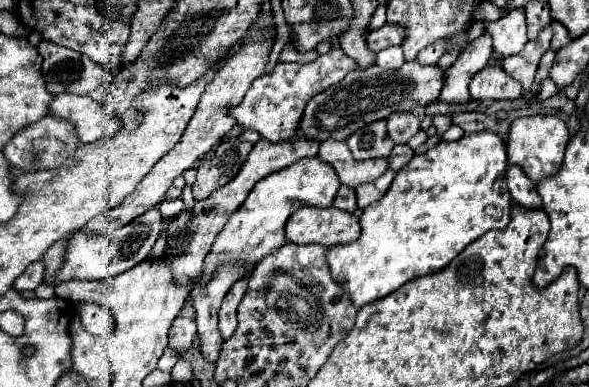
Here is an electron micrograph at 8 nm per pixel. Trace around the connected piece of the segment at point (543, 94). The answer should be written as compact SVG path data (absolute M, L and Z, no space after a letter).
M547 78L542 82L541 92L536 96L536 99L539 103L541 103L545 99L555 95L556 94L555 92L558 91L559 88L557 88L557 85L550 78Z

